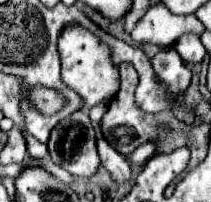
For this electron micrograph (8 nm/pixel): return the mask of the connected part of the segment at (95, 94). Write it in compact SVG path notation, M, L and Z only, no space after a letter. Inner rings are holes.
M69 26L59 38L59 54L61 54L61 78L67 88L75 90L81 96L81 110L89 112L103 100L109 100L119 90L119 70L111 62L109 48L97 40L95 34L81 26Z

